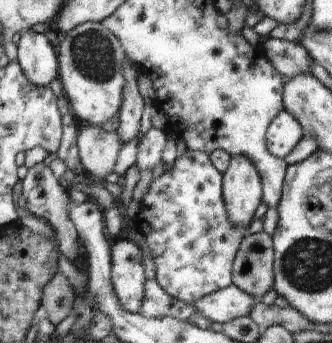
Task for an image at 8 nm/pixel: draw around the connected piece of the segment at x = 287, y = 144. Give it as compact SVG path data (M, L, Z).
M280 112L267 132L267 148L273 155L284 159L291 155L303 139L303 126L290 112Z

